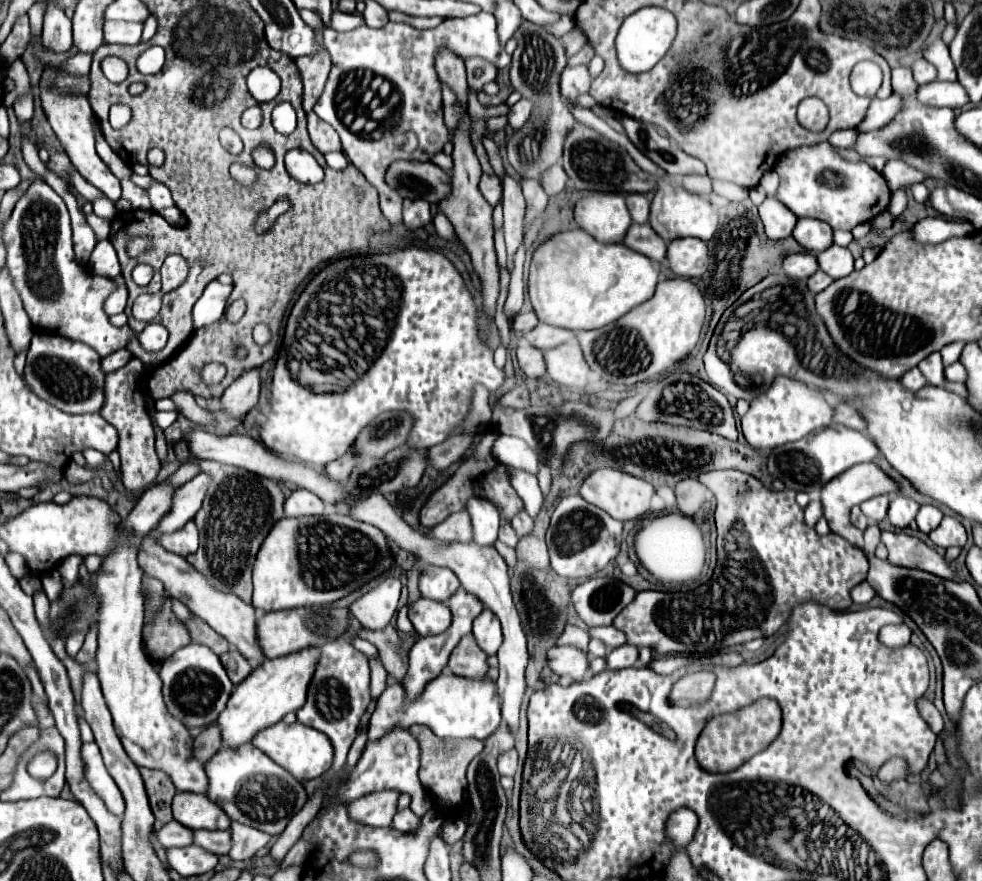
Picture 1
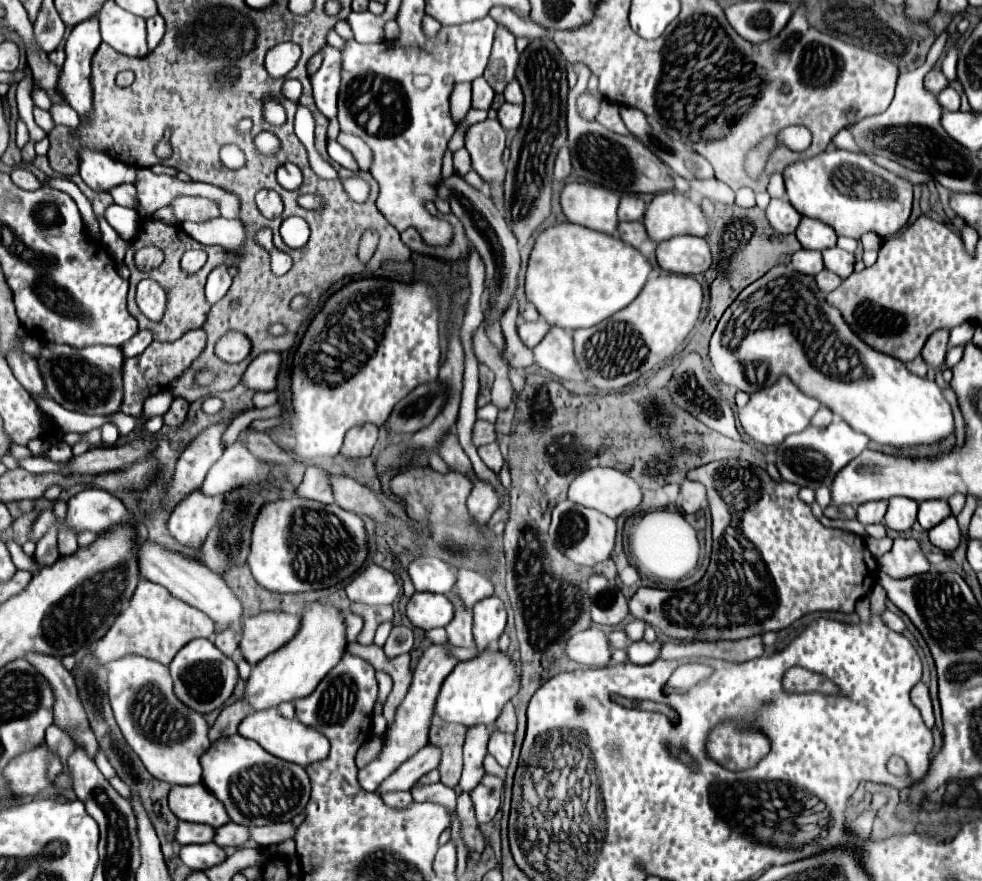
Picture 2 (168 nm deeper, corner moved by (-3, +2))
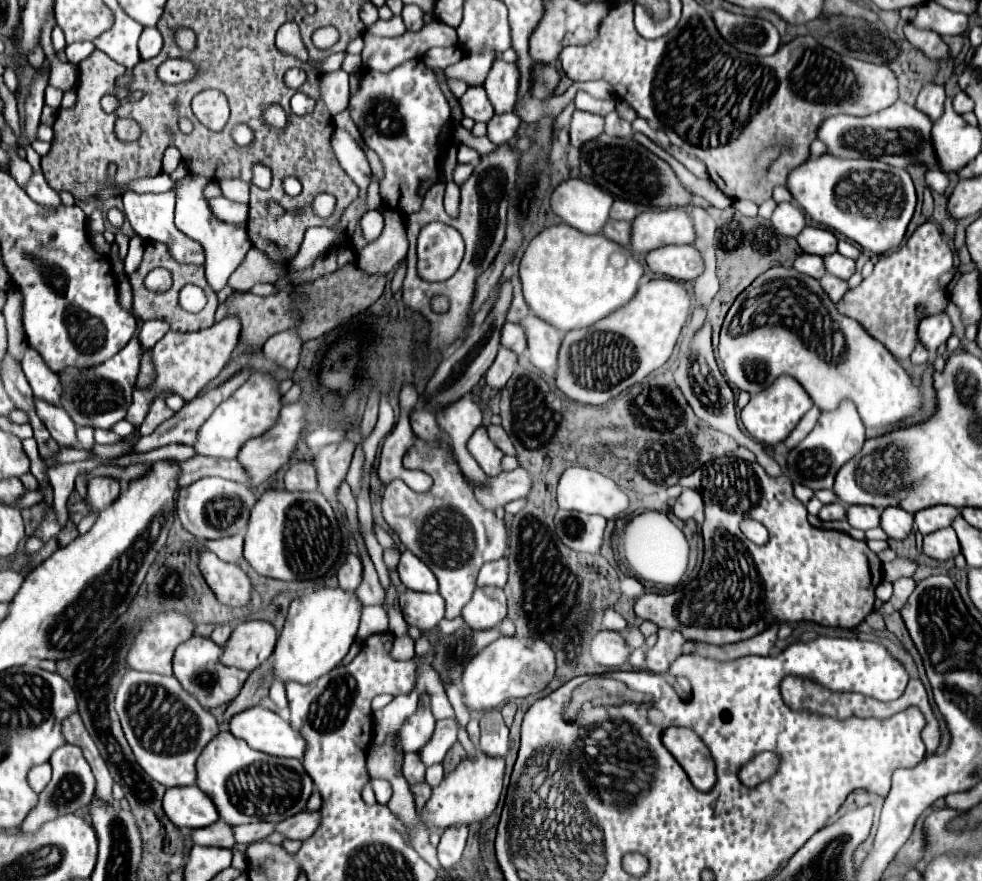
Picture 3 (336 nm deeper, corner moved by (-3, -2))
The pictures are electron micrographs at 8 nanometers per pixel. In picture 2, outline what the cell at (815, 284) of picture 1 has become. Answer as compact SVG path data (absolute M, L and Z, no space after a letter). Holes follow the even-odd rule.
M822 270L822 272L816 274L816 284L818 284L818 288L820 288L824 294L828 294L828 292L836 290L836 288L842 284L842 278L836 276L836 274L830 272L830 270Z

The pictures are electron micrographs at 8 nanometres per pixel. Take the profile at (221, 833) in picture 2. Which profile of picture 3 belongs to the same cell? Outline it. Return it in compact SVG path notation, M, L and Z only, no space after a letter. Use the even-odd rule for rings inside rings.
M244 824L244 826L232 826L236 844L250 846L252 842L260 842L266 836L274 832L274 824Z

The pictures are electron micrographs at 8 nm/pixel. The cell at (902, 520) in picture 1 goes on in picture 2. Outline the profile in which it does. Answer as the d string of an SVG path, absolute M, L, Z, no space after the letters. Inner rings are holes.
M890 498L884 524L898 532L910 530L912 524L916 522L916 512L918 512L918 502L910 498Z

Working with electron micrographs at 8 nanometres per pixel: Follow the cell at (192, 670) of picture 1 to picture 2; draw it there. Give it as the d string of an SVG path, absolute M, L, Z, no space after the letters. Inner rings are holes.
M208 638L190 640L170 662L170 674L174 680L176 696L200 714L208 714L214 708L220 708L238 682L238 666L230 656L224 656Z

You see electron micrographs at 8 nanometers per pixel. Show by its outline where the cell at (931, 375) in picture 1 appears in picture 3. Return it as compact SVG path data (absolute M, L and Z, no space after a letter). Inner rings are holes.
M948 314L926 318L920 322L920 328L918 328L920 342L932 354L950 338L950 334L952 334L952 322L950 322Z

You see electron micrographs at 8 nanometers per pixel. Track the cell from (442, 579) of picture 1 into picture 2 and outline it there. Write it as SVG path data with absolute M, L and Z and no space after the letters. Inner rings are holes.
M418 556L408 566L410 580L418 592L448 594L456 582L456 568L438 556Z

